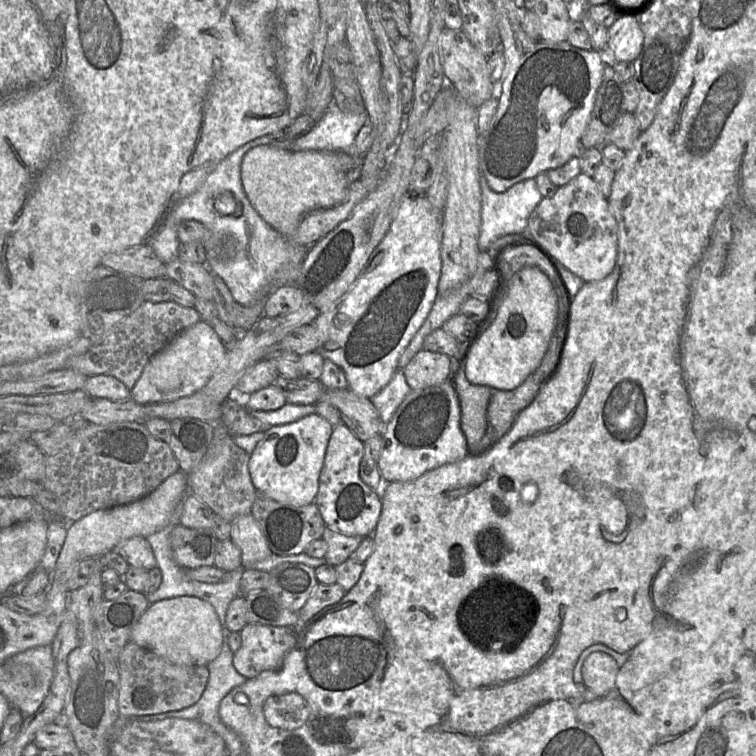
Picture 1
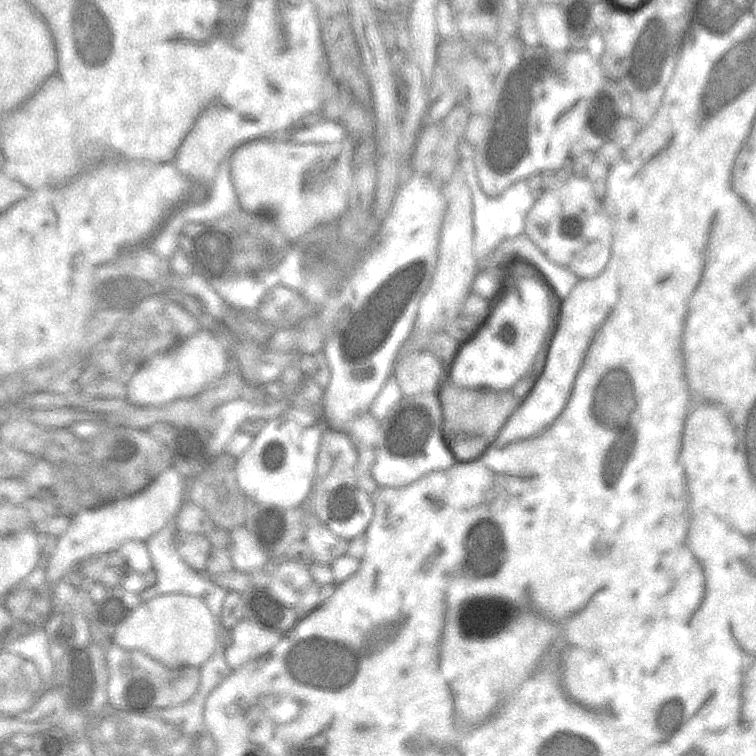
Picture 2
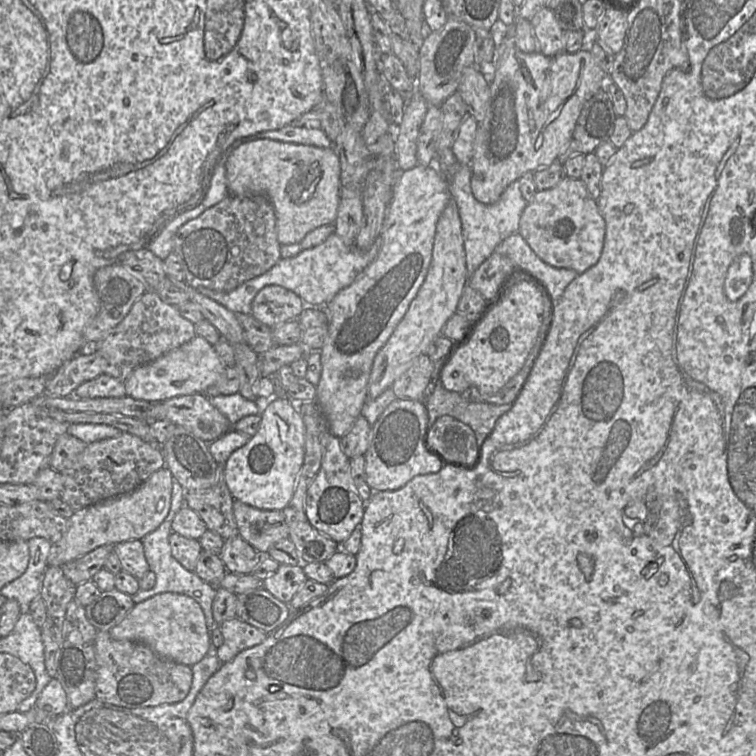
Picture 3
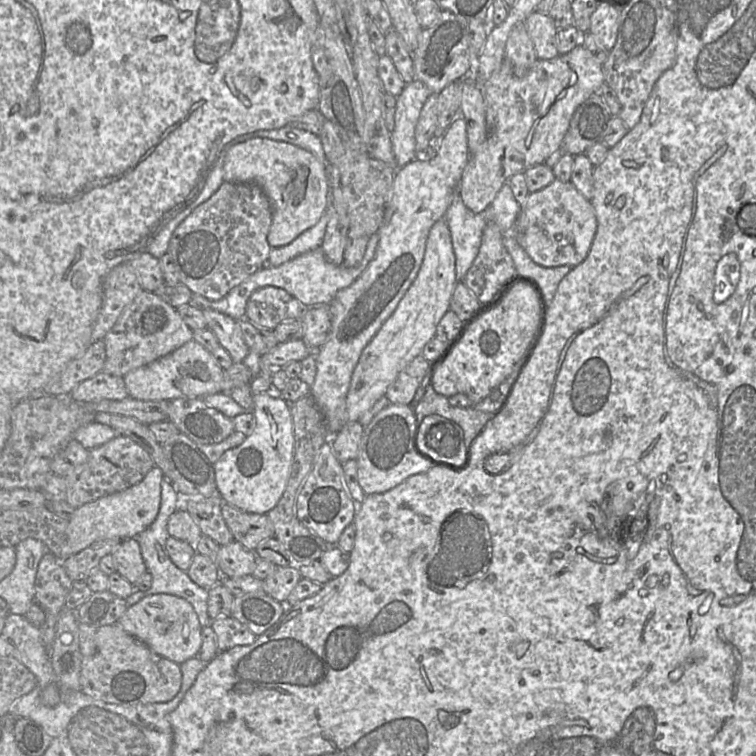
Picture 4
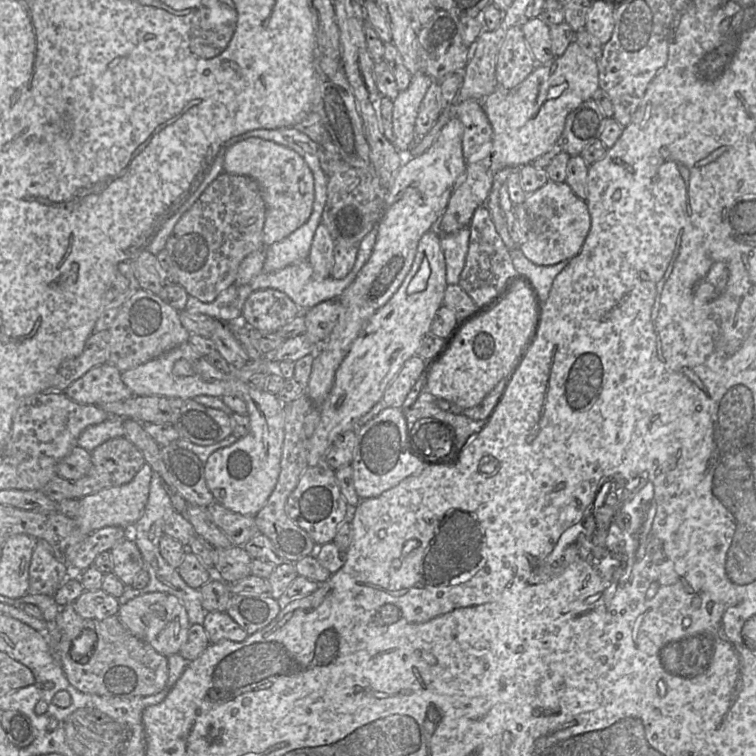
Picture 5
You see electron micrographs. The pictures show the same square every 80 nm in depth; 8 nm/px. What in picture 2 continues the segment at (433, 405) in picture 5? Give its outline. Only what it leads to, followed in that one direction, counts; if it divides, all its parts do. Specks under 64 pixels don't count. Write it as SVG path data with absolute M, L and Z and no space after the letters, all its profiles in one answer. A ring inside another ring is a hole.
M450 380L441 383L437 393L442 408L444 441L450 452L461 458L473 458L484 454L523 400L517 399L511 391L459 387Z

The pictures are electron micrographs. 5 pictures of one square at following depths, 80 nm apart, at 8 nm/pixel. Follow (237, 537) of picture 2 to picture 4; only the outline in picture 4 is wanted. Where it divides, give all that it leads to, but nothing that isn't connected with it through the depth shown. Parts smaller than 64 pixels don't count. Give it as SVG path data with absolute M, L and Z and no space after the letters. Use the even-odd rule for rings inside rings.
M233 541L220 547L216 564L222 578L239 578L251 575L257 561L258 557L254 551Z

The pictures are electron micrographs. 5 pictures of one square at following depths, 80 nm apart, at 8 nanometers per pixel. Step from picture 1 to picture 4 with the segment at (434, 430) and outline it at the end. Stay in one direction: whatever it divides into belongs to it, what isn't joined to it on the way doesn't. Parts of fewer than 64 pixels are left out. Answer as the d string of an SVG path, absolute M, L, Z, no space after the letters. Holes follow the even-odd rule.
M390 404L377 414L365 427L357 457L358 482L366 495L384 493L405 481L410 476L427 472L431 467L438 466L429 456L423 456L417 449L415 438L418 422L414 409L410 405Z

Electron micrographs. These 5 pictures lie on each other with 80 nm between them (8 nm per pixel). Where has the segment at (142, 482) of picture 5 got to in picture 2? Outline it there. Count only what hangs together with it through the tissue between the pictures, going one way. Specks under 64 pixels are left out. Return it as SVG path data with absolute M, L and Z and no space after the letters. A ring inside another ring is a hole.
M170 467L140 493L73 516L69 527L59 537L57 546L47 564L47 588L50 590L57 582L66 579L69 570L78 561L92 555L117 550L128 540L145 541L161 530L183 504L186 483L189 482L186 482L176 469Z

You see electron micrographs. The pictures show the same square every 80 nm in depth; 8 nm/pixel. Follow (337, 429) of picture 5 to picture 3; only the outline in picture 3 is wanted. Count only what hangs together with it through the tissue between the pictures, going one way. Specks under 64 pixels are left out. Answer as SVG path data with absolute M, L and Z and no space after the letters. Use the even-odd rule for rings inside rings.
M450 201L437 222L432 259L426 278L405 316L373 361L367 400L374 400L390 388L418 356L427 353L430 343L441 335L447 320L456 313L468 280L462 223L456 204Z

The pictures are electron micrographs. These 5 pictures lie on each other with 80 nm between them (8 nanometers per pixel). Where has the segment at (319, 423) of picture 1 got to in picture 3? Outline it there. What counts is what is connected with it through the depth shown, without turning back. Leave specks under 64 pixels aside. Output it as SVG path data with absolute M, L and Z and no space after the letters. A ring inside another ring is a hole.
M276 399L262 412L257 433L224 463L224 480L235 500L261 510L282 510L292 498L304 455L305 425L298 406Z

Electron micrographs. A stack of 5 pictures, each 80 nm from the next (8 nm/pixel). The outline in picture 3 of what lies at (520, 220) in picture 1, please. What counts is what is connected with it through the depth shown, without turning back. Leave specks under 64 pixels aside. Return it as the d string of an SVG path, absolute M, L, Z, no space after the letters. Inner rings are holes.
M457 163L452 172L444 174L449 181L451 201L456 204L459 211L466 253L466 267L470 277L504 239L518 233L520 218L528 202L521 193L518 181L511 183L497 202L489 205L479 202L471 190L471 168L468 164Z

